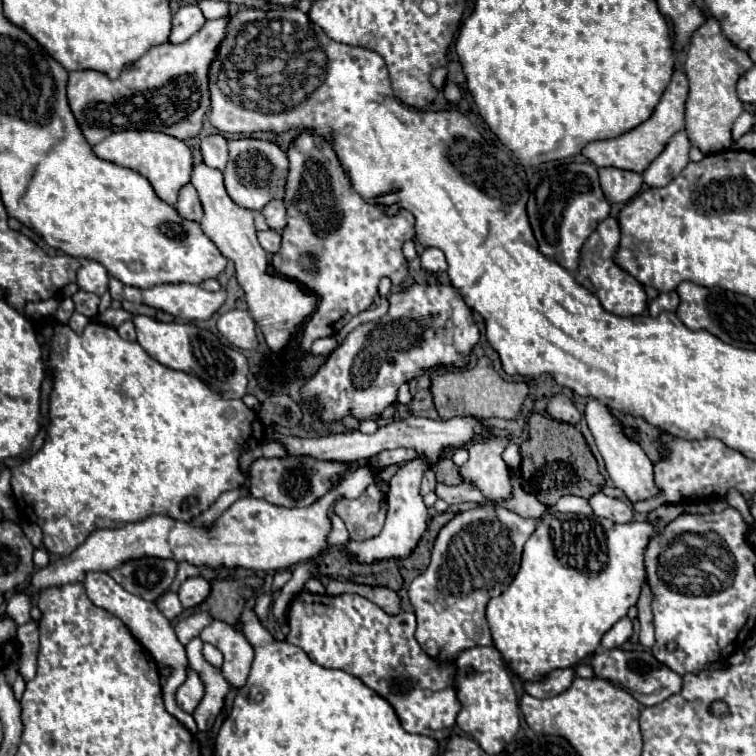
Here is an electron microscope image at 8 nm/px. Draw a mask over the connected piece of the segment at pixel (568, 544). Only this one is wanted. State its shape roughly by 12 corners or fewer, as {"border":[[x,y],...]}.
{"border":[[556,511],[486,609],[522,681],[636,605],[654,527]]}

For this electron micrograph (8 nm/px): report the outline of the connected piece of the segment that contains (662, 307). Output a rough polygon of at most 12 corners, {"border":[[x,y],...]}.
{"border":[[676,291],[662,293],[650,301],[648,313],[676,311]]}

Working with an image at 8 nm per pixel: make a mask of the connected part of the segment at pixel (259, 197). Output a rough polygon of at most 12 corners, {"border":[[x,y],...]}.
{"border":[[262,139],[228,141],[236,205],[262,211],[284,197],[288,157]]}

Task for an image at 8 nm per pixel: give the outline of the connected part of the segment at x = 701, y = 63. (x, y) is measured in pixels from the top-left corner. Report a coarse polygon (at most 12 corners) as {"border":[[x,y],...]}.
{"border":[[708,21],[692,35],[686,133],[730,149],[744,111],[736,81],[754,61]]}

